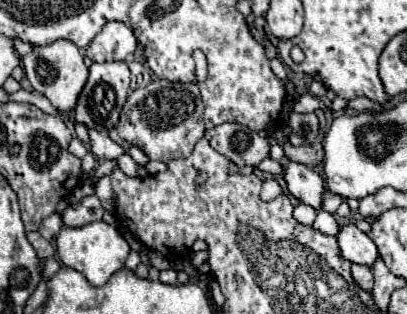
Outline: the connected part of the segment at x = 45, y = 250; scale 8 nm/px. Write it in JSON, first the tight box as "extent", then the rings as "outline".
{"extent":[27,232,53,260],"outline":[[[27,232],[27,240],[29,240],[31,246],[35,248],[39,260],[47,258],[47,256],[53,256],[53,246],[51,242],[47,242],[39,232]]]}

